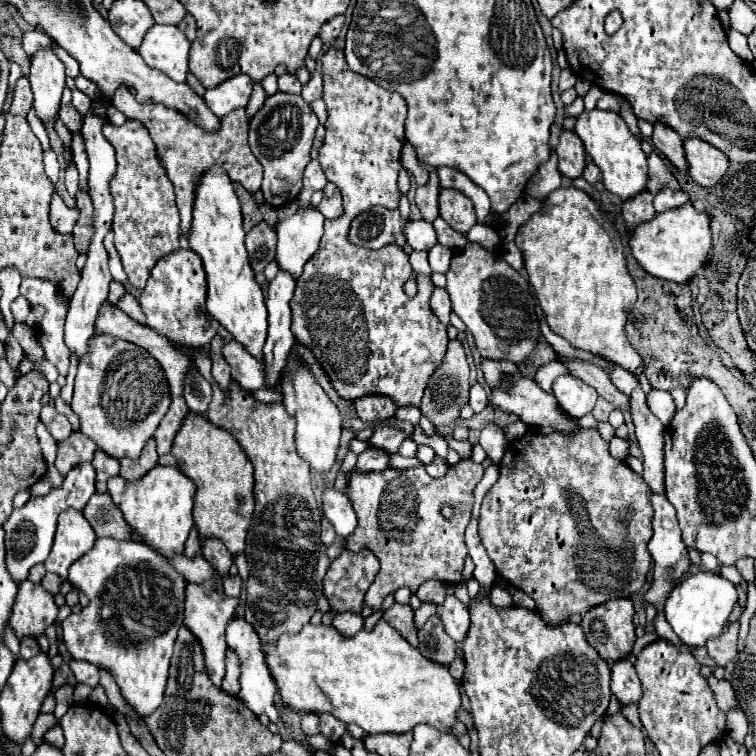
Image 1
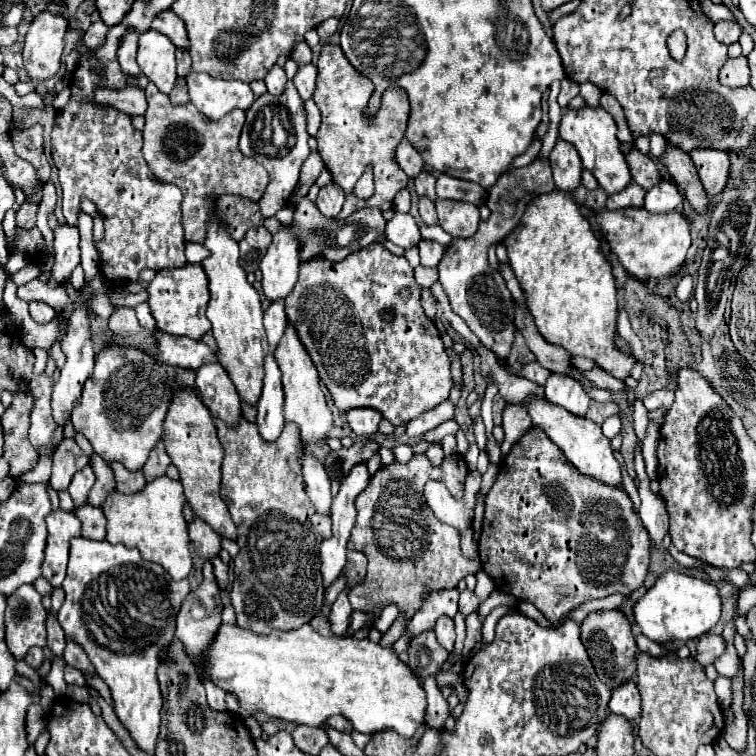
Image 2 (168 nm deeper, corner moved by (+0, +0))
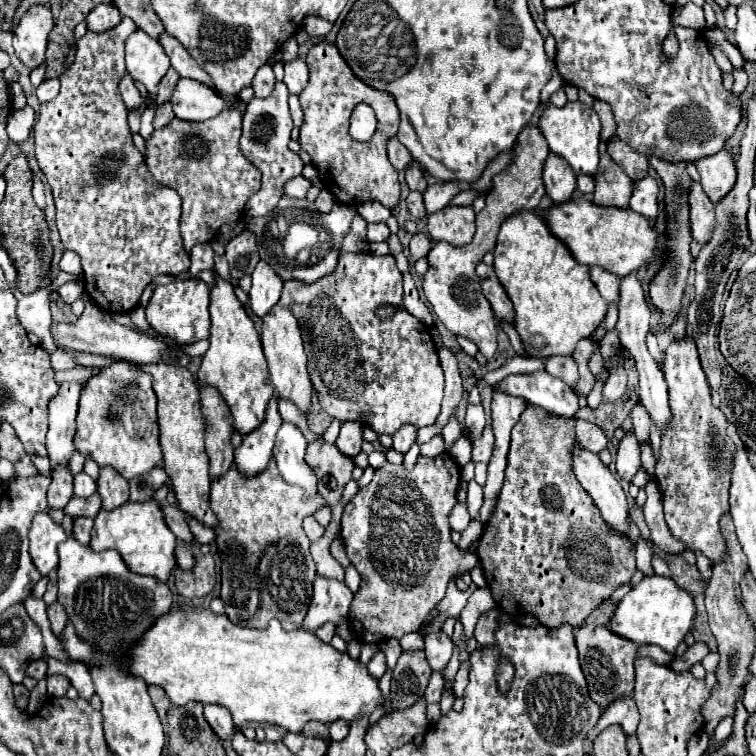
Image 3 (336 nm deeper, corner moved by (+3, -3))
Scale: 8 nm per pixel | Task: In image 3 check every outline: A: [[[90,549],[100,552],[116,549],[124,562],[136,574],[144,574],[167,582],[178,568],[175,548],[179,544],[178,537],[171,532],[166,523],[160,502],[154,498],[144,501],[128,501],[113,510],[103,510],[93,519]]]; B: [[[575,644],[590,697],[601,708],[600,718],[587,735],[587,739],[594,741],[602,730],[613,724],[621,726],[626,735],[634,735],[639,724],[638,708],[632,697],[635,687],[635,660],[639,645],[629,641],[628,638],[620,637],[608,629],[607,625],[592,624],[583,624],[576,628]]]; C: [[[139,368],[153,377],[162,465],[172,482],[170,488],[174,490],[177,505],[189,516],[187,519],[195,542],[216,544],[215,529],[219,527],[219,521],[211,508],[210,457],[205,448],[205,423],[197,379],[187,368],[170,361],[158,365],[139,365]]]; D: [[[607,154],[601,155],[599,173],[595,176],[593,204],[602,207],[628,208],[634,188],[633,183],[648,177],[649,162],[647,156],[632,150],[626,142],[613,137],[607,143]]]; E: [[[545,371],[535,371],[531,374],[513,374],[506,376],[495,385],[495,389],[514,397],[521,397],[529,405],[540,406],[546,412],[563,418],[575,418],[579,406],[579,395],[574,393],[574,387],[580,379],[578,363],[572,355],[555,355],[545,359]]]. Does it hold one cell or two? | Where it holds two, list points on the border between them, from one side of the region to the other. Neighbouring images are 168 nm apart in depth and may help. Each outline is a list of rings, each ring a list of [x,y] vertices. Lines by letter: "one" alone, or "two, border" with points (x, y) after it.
A: one
B: two, border (631, 696), (618, 696), (601, 711)
C: two, border (189, 517), (194, 517), (207, 527), (214, 529)
D: two, border (606, 154), (610, 156), (632, 183)
E: two, border (544, 371), (559, 377), (572, 389)

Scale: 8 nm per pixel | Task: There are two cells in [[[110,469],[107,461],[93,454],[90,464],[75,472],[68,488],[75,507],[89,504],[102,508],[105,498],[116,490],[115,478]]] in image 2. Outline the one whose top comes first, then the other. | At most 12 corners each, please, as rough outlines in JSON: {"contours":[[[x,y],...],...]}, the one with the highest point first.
{"contours":[[[93,454],[90,464],[96,481],[86,504],[102,508],[116,490],[110,464]],[[91,464],[75,472],[68,493],[75,507],[86,504],[96,478]]]}

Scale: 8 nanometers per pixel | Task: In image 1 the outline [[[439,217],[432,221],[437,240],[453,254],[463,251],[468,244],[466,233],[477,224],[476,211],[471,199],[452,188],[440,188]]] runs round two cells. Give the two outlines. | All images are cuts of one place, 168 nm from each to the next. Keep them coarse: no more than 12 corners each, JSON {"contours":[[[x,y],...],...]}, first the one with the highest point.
{"contours":[[[440,188],[439,216],[459,233],[477,224],[471,199]],[[441,216],[432,221],[438,243],[453,254],[468,244],[466,233],[452,229]]]}

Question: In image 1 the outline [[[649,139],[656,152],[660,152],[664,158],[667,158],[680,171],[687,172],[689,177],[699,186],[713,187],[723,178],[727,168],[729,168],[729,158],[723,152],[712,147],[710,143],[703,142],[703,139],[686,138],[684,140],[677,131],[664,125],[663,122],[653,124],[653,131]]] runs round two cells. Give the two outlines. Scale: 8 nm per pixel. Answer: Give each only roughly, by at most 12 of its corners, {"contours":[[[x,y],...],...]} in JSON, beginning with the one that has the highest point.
{"contours":[[[653,124],[649,139],[680,171],[688,172],[684,139],[677,131]],[[686,138],[687,173],[713,187],[729,158],[703,139]]]}

